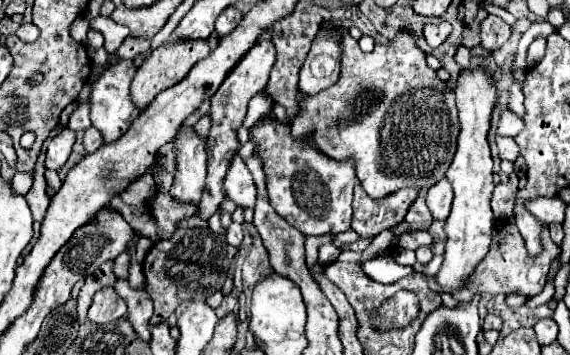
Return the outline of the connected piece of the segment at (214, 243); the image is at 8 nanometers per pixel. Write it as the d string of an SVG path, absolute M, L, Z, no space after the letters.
M208 227L176 229L176 235L172 235L172 239L154 243L142 263L146 275L146 291L154 303L150 325L166 321L182 301L208 299L216 289L220 289L224 285L234 253L236 247L228 245L224 235L218 235Z

